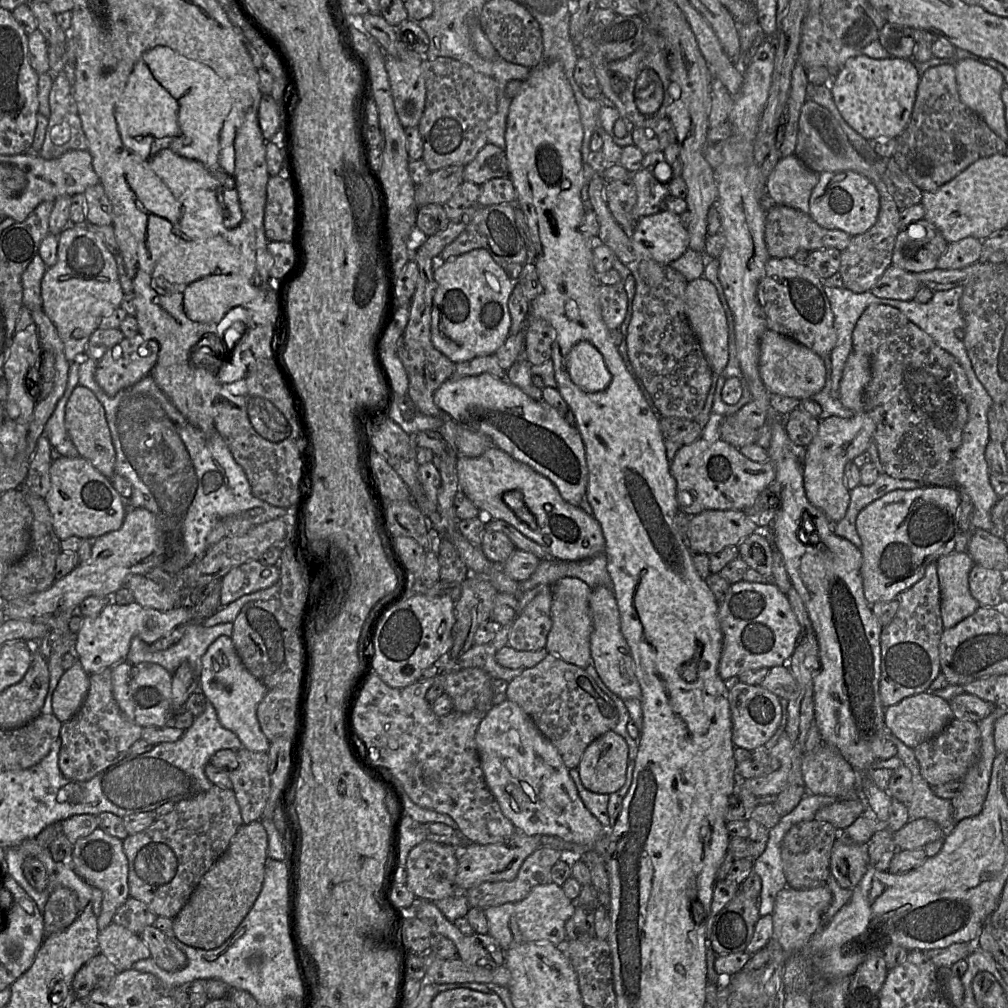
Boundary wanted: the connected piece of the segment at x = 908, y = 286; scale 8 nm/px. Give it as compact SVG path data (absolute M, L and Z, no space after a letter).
M892 264L870 292L878 298L911 301L921 287L916 273L905 271Z

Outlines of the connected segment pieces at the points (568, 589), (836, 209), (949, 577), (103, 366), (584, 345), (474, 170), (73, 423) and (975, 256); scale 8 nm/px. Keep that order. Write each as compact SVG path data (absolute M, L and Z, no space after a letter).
M564 577L551 586L552 627L548 634L546 649L564 661L585 669L593 662L590 648L590 637L593 631L593 620L590 611L592 588L576 577Z
M834 171L819 174L809 200L809 215L821 227L840 230L851 237L871 229L878 219L880 196L875 185L854 171Z
M954 550L937 560L940 612L945 629L955 626L980 607L969 591L968 576L973 566L968 552Z
M139 333L134 337L124 337L97 360L95 379L106 394L114 396L150 374L158 354L139 354L138 348L146 340Z
M580 341L566 358L569 379L585 392L595 393L606 389L612 380L603 355L589 341Z
M487 143L476 157L464 166L464 181L482 185L492 178L509 177L509 166L505 150Z
M78 385L73 390L65 409L65 426L79 455L87 459L105 477L111 478L116 473L116 453L111 433L104 407L88 388Z
M965 238L948 244L948 248L938 260L937 269L957 270L977 263L982 253L982 241Z

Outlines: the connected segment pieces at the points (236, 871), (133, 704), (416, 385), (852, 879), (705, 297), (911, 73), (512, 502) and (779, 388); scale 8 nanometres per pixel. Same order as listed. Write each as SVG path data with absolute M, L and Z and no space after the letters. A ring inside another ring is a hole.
M261 821L243 824L226 852L204 874L190 899L173 918L172 931L188 946L199 949L220 947L236 930L258 898L264 878L268 836Z
M125 662L112 671L113 696L125 718L141 727L173 726L172 712L172 676L162 666L142 662Z
M413 253L413 260L418 266L419 276L415 292L410 302L410 316L407 326L399 339L397 355L400 358L408 376L407 394L425 415L444 415L434 402L434 394L440 385L453 376L455 363L441 353L431 340L431 311L433 297L437 289L434 280L434 264L427 255Z
M835 840L830 857L830 875L843 889L852 890L867 871L869 853L867 844L842 843Z
M704 277L688 282L685 291L686 315L712 373L721 374L728 362L729 330L715 286Z
M864 54L849 59L831 83L834 103L843 119L870 142L897 138L907 127L917 95L920 76L910 59L872 59Z
M490 448L473 458L459 455L456 468L459 489L484 516L509 523L542 546L554 559L582 560L605 553L605 538L601 525L594 516L586 513L580 506L566 502L548 478L503 450ZM524 510L534 516L535 524L526 524L517 516L516 512Z
M767 330L760 340L759 376L769 394L798 400L810 399L825 385L823 359L806 346L777 332Z

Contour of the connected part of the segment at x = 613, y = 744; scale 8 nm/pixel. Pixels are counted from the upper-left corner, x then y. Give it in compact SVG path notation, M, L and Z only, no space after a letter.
M614 730L592 741L584 750L578 765L585 788L608 795L618 791L626 782L628 752L626 740Z

